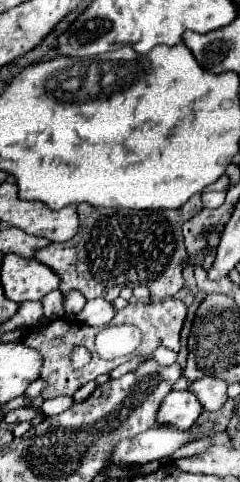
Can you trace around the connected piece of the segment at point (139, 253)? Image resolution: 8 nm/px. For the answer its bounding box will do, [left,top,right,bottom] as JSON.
[34,195,202,301]

